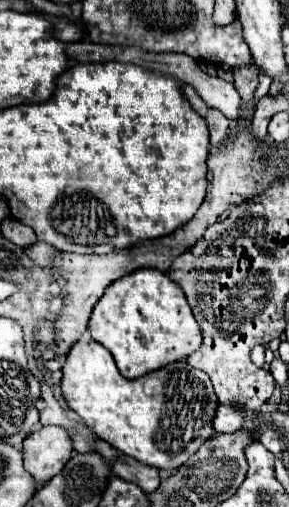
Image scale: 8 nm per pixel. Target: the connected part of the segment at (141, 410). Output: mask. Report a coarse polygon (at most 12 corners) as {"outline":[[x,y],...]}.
{"outline":[[97,341],[63,363],[103,441],[177,469],[213,437],[211,379],[185,361],[125,379]]}

